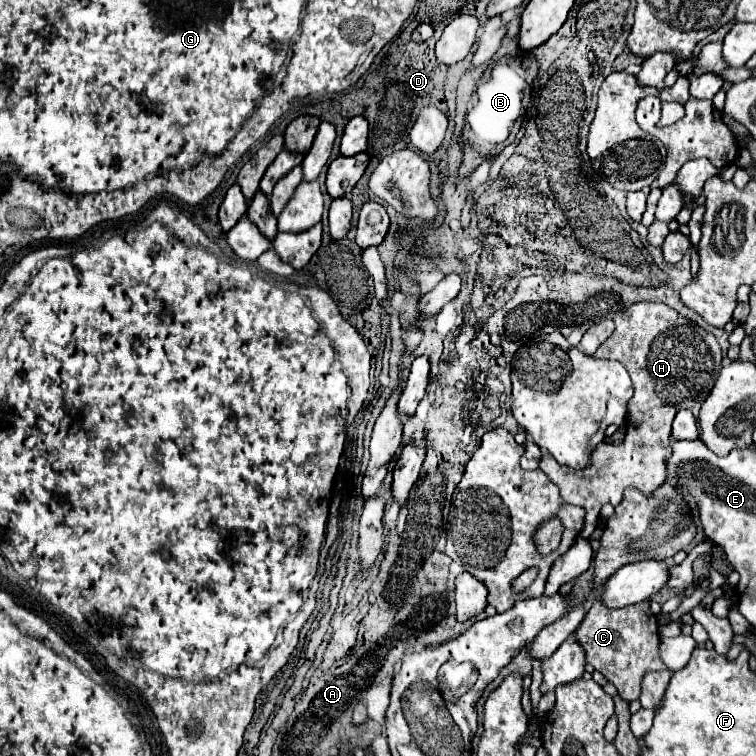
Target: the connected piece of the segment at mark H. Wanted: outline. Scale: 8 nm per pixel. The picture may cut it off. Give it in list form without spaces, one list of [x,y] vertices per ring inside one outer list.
[[[647,300],[635,302],[613,320],[613,336],[601,344],[593,356],[621,362],[633,380],[635,394],[629,400],[625,440],[618,445],[599,444],[593,452],[591,466],[583,470],[559,466],[549,454],[543,454],[539,464],[549,480],[559,486],[561,496],[587,512],[581,530],[583,538],[589,538],[595,530],[601,506],[617,506],[625,488],[633,486],[643,494],[651,494],[665,482],[667,458],[671,454],[671,422],[679,408],[693,408],[695,404],[705,402],[717,380],[717,372],[721,370],[721,346],[717,338],[667,304]]]

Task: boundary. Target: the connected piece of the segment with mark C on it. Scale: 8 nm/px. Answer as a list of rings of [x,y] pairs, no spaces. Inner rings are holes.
[[[595,600],[573,636],[585,650],[587,664],[601,672],[617,688],[617,694],[625,702],[639,698],[641,676],[645,676],[647,672],[665,670],[665,664],[659,658],[657,618],[649,612],[649,602],[609,610],[599,600]]]

